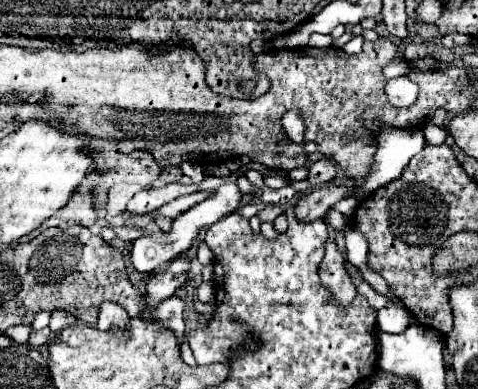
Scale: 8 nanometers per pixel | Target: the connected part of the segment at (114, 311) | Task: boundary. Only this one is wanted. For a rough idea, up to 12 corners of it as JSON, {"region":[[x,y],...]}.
{"region":[[105,301],[99,309],[97,329],[125,325],[127,311]]}

